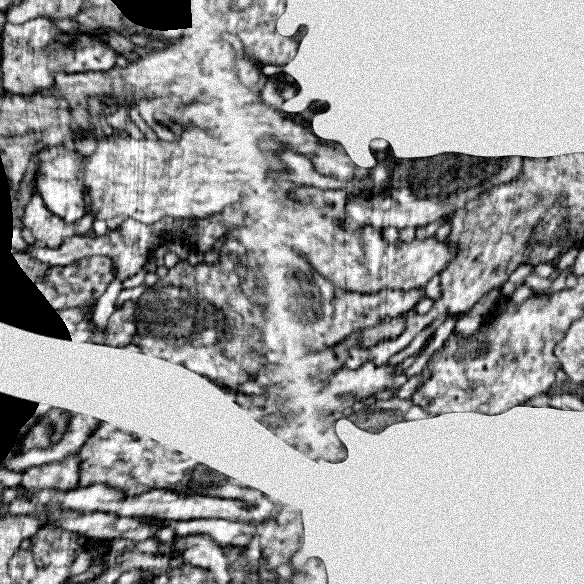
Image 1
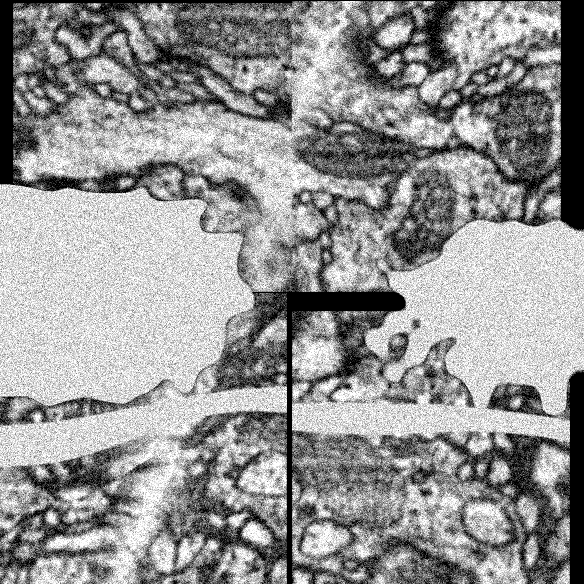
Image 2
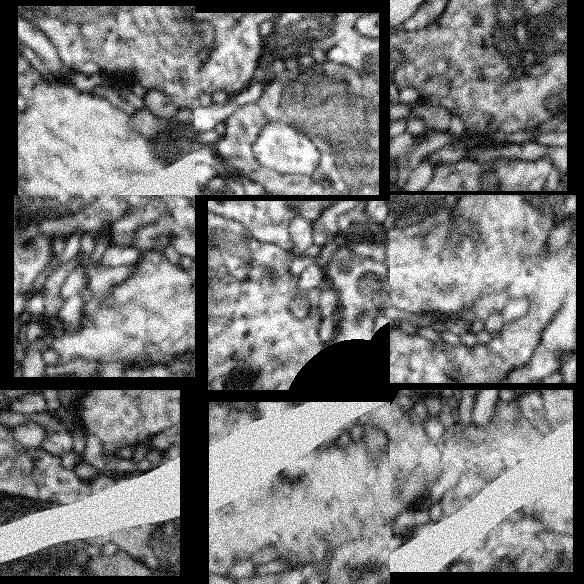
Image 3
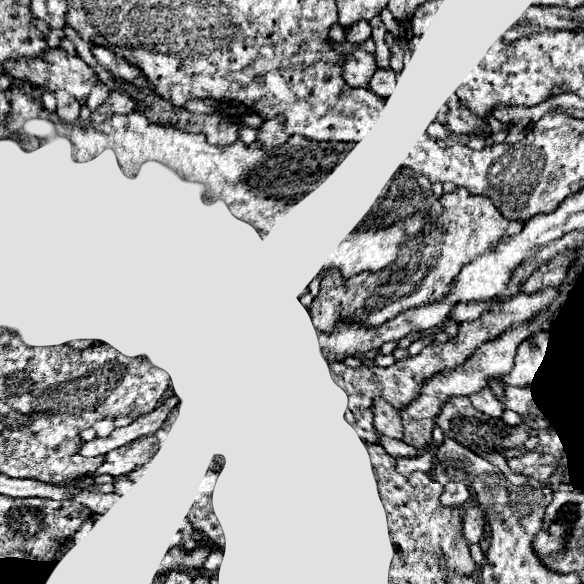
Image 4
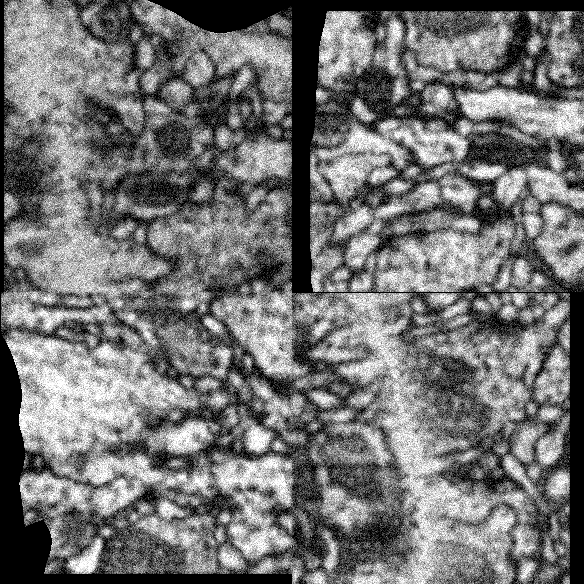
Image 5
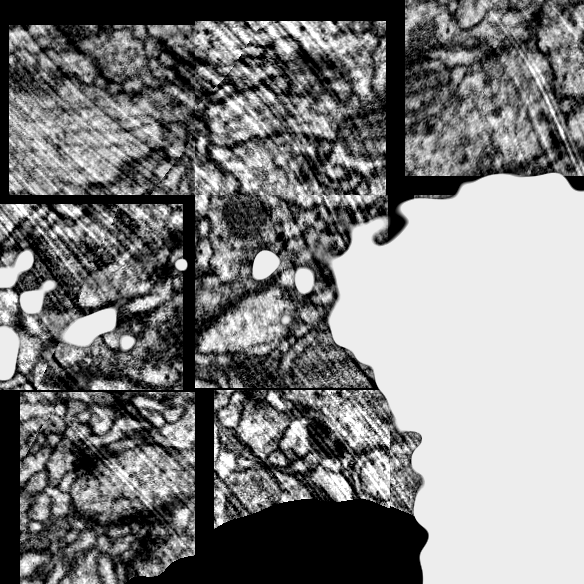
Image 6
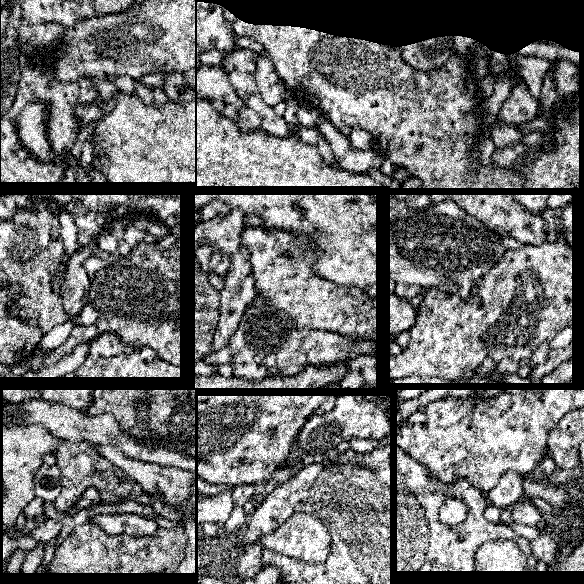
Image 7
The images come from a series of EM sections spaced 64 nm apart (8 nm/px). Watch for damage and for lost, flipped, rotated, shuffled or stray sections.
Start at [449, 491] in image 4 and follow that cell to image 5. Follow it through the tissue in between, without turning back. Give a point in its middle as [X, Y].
[526, 433]

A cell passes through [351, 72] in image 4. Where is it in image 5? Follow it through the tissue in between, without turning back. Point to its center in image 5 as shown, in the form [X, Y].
[198, 73]

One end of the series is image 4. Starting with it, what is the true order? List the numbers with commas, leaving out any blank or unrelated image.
4, 3, 2, 7, 1, 6, 5

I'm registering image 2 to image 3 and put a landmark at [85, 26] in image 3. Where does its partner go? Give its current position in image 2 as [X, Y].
[258, 63]

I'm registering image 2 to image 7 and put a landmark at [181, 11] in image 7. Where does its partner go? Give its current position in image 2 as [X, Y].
[45, 9]

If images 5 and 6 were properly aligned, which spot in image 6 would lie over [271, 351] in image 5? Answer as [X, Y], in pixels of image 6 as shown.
[185, 32]

